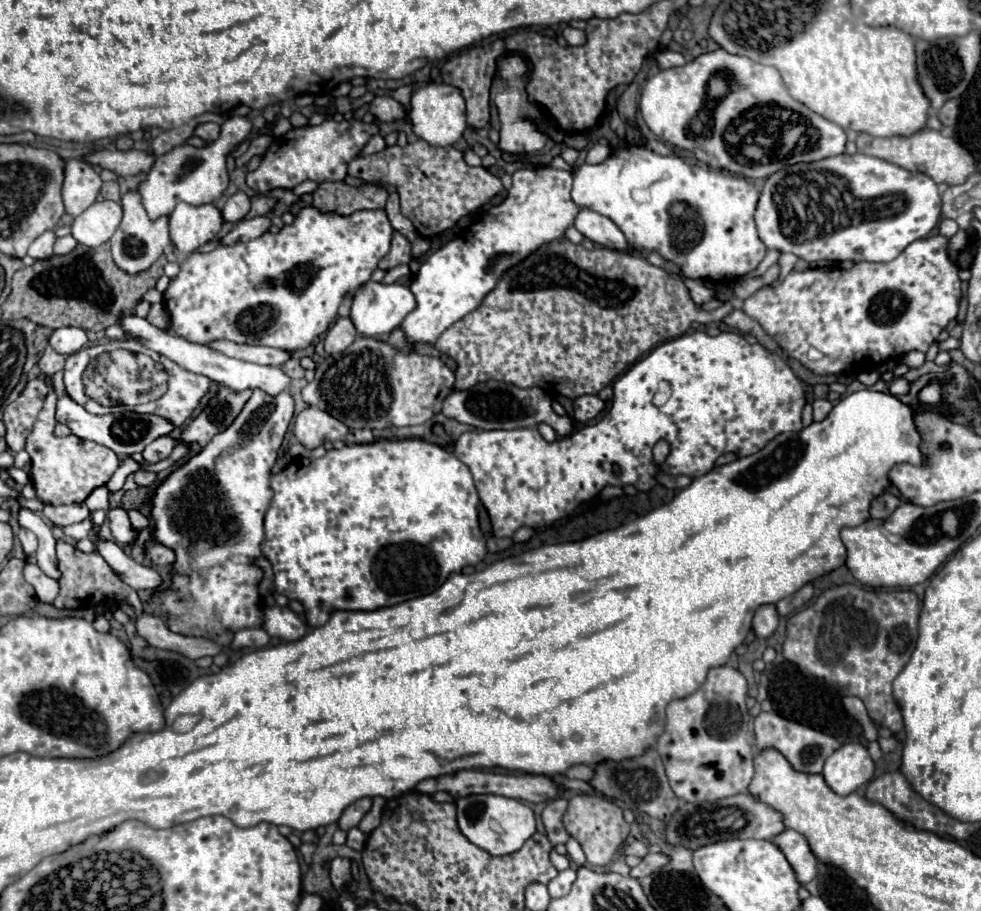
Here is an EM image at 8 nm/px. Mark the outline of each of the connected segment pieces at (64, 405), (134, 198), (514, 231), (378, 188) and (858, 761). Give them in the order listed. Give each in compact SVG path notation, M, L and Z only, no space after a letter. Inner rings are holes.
M68 395L64 399L58 399L56 421L68 425L76 437L96 441L96 443L112 449L116 455L142 453L148 443L156 441L158 437L170 435L176 429L170 421L164 421L164 417L160 417L160 415L138 415L138 413L132 413L132 411L124 413L122 417L116 417L116 415L90 415L82 405L74 403Z
M130 191L122 197L122 209L124 209L124 219L116 233L110 237L110 253L114 263L118 265L120 271L128 275L138 275L146 271L170 245L170 235L168 235L168 219L162 217L156 223L152 223L140 203L140 195L136 191Z
M552 167L518 169L512 179L514 183L508 197L500 205L488 209L486 215L470 225L460 237L430 253L416 273L410 269L413 274L410 291L414 293L418 307L400 325L408 345L434 345L450 325L482 303L484 295L496 287L506 269L526 259L536 247L562 239L564 231L574 223L578 207L570 197L570 171Z
M322 183L314 193L314 207L322 213L356 213L362 209L384 209L388 191L382 185L364 183L350 187L346 183Z
M846 743L826 759L822 775L834 793L850 795L874 777L874 761L864 745Z

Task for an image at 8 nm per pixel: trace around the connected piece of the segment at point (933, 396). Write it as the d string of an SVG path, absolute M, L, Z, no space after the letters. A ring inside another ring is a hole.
M932 381L928 387L924 387L920 391L920 401L928 403L928 405L934 405L934 403L940 401L940 385L938 385L938 381Z

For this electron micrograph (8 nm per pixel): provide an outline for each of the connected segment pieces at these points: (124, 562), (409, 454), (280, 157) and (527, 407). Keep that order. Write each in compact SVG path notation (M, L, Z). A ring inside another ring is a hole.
M100 539L98 553L120 575L120 579L124 583L128 583L132 589L136 589L136 591L140 591L140 589L154 591L154 589L158 589L162 585L162 577L152 567L140 565L132 557L124 555L124 551L114 541Z
M402 439L402 441L374 441L370 445L346 445L342 449L326 451L320 459L296 459L284 471L276 473L270 479L270 487L274 491L272 507L266 511L264 517L264 533L266 539L262 541L262 553L272 563L274 571L274 587L278 593L286 595L288 599L298 599L306 609L306 623L314 627L322 626L328 621L330 611L374 611L388 605L398 605L400 601L410 601L414 597L428 595L436 591L450 573L460 573L468 565L476 565L486 555L486 539L478 525L478 493L472 481L470 469L456 459L450 451L442 449L440 445L422 441L422 439Z
M326 119L322 125L306 125L290 129L286 135L276 137L268 147L262 163L256 171L248 173L246 183L258 193L268 193L272 189L294 189L304 181L344 181L346 165L360 155L364 145L380 129L376 123L364 121L334 121Z
M486 381L480 385L474 385L468 391L454 391L444 399L442 413L446 417L456 419L458 423L472 425L476 429L518 429L518 427L536 427L538 423L550 425L558 437L566 437L574 431L574 421L564 415L556 415L552 411L550 397L538 389L520 389L516 385L498 383L498 381Z

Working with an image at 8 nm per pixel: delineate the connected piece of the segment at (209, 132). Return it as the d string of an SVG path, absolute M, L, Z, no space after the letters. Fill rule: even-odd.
M202 123L202 125L198 125L194 129L194 133L204 141L214 141L218 137L218 133L220 133L220 127L216 123Z

